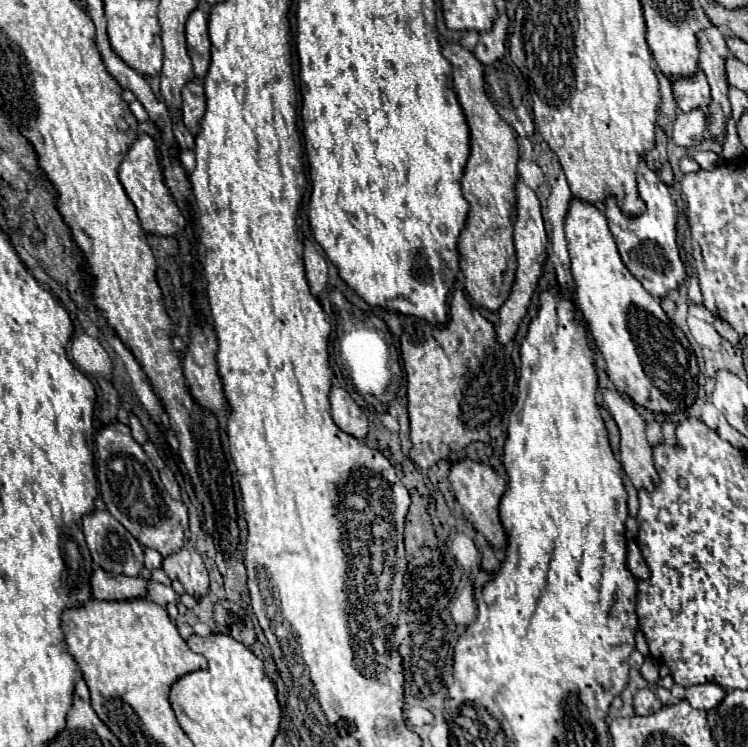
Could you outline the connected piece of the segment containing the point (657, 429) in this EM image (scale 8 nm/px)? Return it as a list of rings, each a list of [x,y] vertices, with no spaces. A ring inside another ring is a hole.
[[[653,419],[649,425],[647,425],[647,441],[651,443],[651,447],[657,447],[661,443],[661,423],[657,419]]]

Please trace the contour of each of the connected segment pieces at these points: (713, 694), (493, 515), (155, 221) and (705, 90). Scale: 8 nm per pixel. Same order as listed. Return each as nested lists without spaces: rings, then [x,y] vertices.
[[[705,683],[705,685],[693,685],[687,689],[687,701],[695,709],[713,709],[723,701],[725,689],[719,687],[717,683]]]
[[[461,459],[457,463],[451,465],[451,473],[449,473],[449,481],[451,481],[451,489],[455,493],[457,503],[463,509],[465,519],[489,541],[489,545],[497,551],[497,549],[505,549],[507,545],[507,533],[501,525],[499,519],[499,499],[503,495],[503,491],[507,489],[507,481],[503,477],[499,477],[491,465],[483,465],[483,463],[475,463],[471,459]]]
[[[141,135],[135,145],[129,149],[129,153],[125,155],[123,163],[119,165],[119,181],[123,183],[129,199],[133,201],[133,205],[137,207],[137,215],[141,219],[141,225],[147,233],[155,233],[155,235],[165,235],[165,237],[173,237],[183,233],[185,229],[185,217],[181,213],[181,209],[177,207],[169,187],[165,185],[165,177],[163,177],[163,167],[159,165],[159,157],[157,157],[157,143],[153,137],[149,135]]]
[[[697,71],[691,77],[677,77],[671,81],[673,95],[681,111],[691,111],[691,107],[709,107],[711,95],[709,95],[709,83],[703,75],[703,71]]]

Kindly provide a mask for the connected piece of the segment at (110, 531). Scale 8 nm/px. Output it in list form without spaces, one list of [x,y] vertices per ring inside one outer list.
[[[109,511],[91,513],[83,517],[83,535],[87,541],[87,547],[91,551],[93,563],[101,569],[115,573],[115,575],[129,575],[135,577],[143,569],[143,547],[137,543],[137,539],[117,521]]]

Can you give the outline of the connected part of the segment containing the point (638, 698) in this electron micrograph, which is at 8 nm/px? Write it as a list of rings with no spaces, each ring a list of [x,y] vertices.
[[[641,689],[635,695],[635,713],[637,715],[651,715],[651,711],[659,711],[661,701],[657,699],[657,695],[651,689]]]

